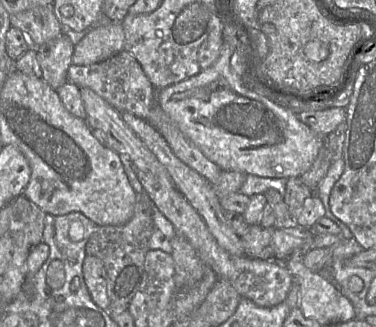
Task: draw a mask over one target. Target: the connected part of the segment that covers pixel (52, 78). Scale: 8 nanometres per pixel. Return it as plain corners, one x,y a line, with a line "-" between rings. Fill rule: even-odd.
62,33
54,40
35,48
42,70
42,79
53,89
59,89
68,81
67,73
72,64
74,45
70,38

